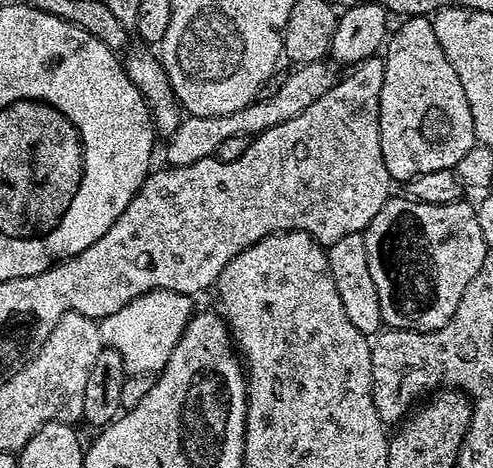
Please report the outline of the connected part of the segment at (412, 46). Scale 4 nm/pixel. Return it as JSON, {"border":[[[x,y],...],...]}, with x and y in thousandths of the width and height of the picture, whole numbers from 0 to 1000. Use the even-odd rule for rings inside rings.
{"border":[[[828,34],[811,51],[817,53],[803,68],[799,62],[781,103],[781,184],[773,184],[773,329],[781,338],[781,355],[789,363],[795,387],[824,389],[842,376],[872,372],[878,363],[921,361],[923,350],[935,346],[943,329],[951,329],[951,321],[968,301],[959,244],[951,244],[951,218],[943,218],[943,192],[935,192],[935,175],[927,169],[927,158],[919,141],[911,141],[911,124],[903,124],[903,107],[895,107],[895,90],[886,90],[880,49],[866,34]]]}

